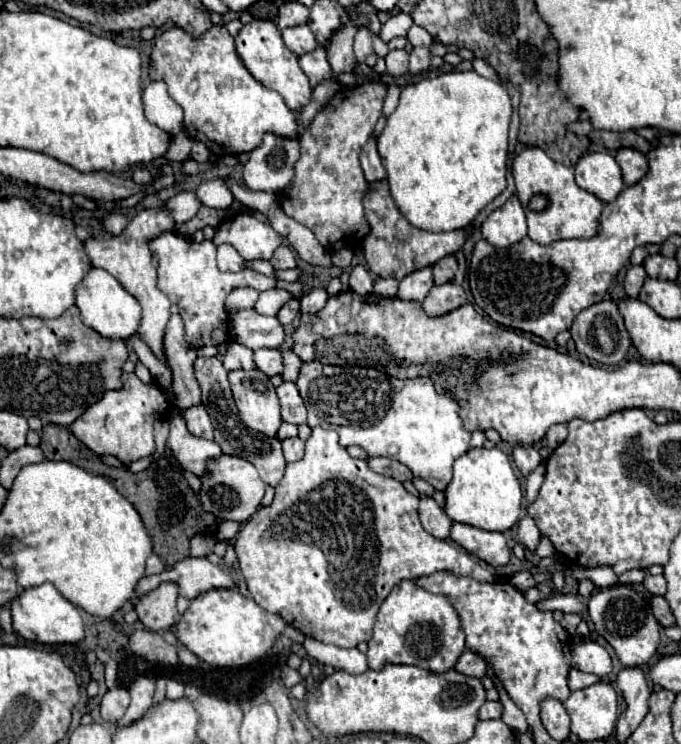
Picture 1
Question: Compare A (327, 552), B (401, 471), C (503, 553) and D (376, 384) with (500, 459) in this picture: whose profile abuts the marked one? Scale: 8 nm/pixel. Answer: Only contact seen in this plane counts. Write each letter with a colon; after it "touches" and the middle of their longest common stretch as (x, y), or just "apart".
A: touches (448, 515)
B: apart
C: touches (478, 527)
D: touches (452, 467)

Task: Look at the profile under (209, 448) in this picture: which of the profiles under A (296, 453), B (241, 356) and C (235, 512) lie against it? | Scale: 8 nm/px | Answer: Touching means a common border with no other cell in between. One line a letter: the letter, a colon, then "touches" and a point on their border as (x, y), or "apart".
A: apart
B: apart
C: touches (206, 463)

